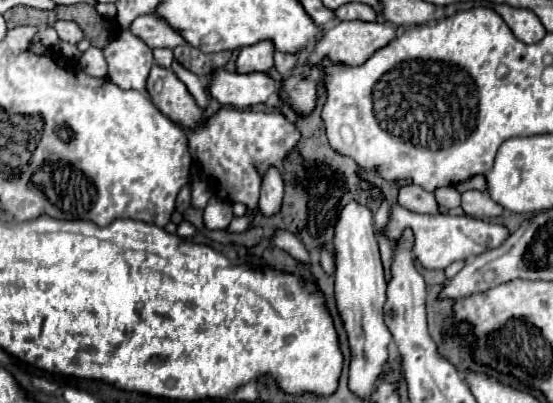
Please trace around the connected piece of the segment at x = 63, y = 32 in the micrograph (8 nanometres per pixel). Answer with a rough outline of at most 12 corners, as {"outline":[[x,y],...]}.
{"outline":[[55,20],[51,28],[61,40],[79,44],[83,30],[71,20]]}

